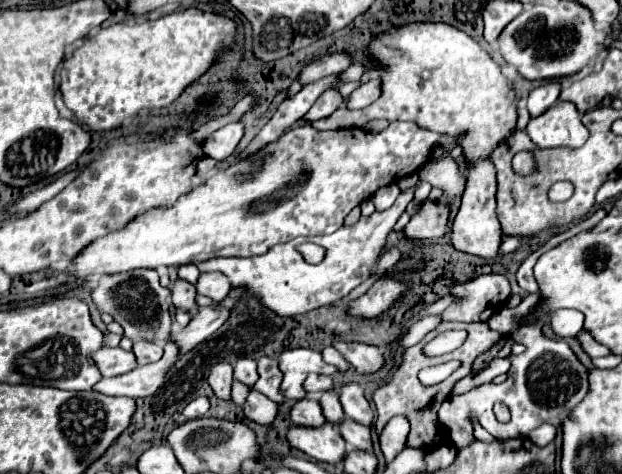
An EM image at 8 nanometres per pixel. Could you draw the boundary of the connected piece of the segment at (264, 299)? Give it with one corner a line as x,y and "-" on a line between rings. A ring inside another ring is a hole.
414,188
408,192
402,192
392,208
384,212
372,212
370,216
362,216
352,226
342,226
330,236
312,236
312,238
296,238
286,244
278,244
276,248
270,248
264,256
252,256
252,258
216,258
196,264
200,272
222,272
232,288
246,288
252,296
260,300
266,308
270,308
278,316
298,316
306,314
310,310
316,310
320,306
332,304
346,296
352,288
362,284
376,266
382,248
386,246
386,236
390,234
392,226
400,218
400,214
406,210
408,202
414,198
-
302,242
314,242
326,248
326,258
310,266
298,252
296,246

